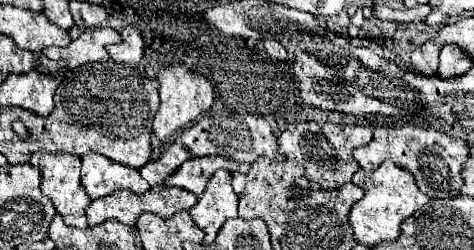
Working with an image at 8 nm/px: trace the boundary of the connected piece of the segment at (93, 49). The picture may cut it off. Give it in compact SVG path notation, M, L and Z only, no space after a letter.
M103 27L103 29L87 29L77 39L73 39L67 47L49 47L43 49L43 55L49 59L65 59L69 69L75 69L93 61L107 61L107 45L121 41L119 31Z

